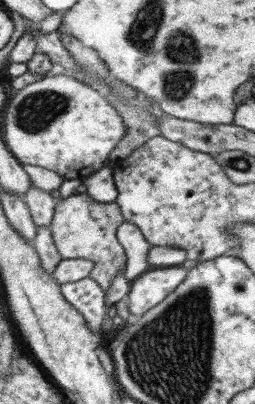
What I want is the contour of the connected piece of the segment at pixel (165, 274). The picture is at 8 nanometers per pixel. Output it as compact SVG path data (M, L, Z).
M178 266L151 269L130 283L123 303L134 317L142 316L175 293L188 274L189 271Z

